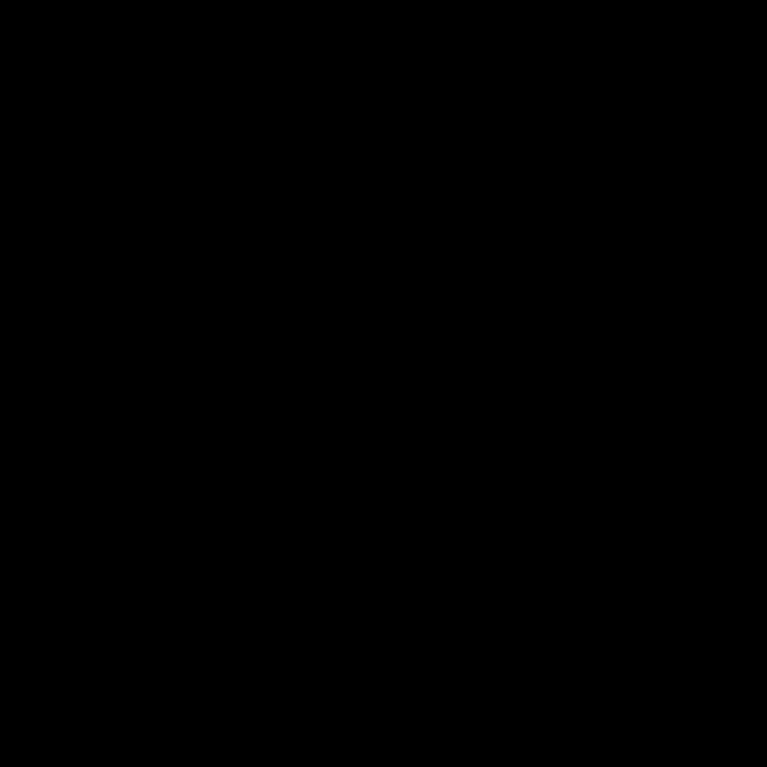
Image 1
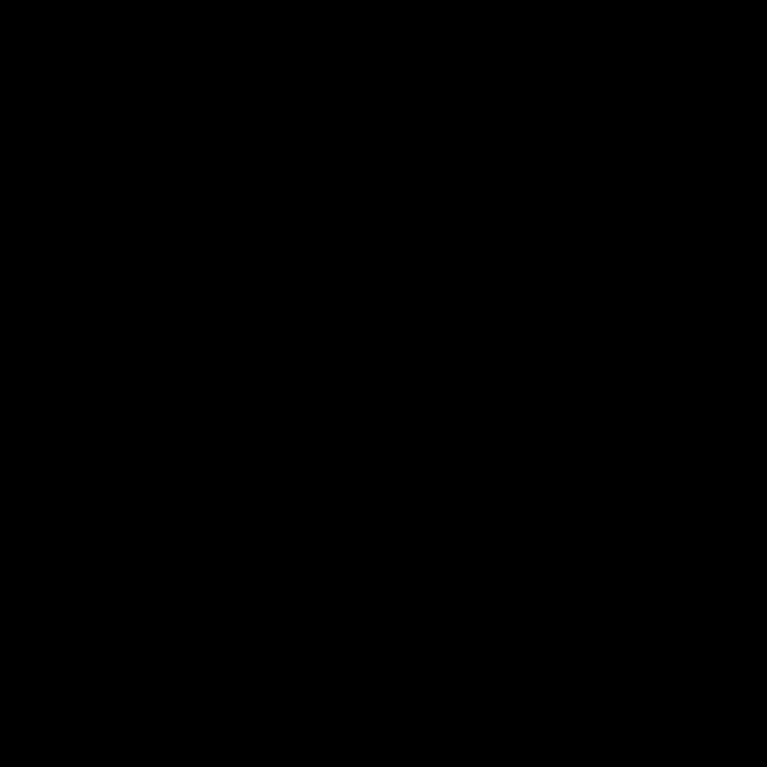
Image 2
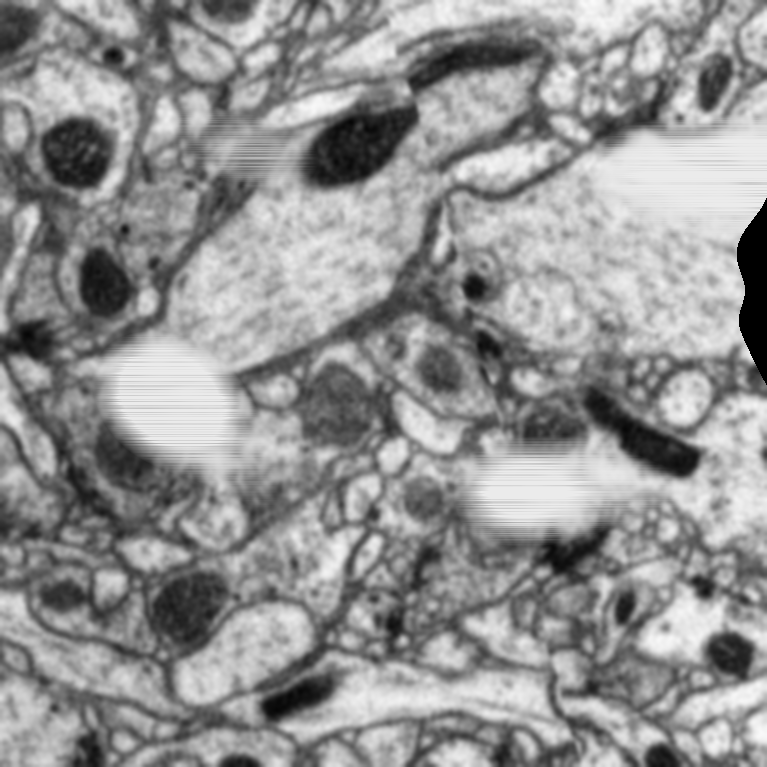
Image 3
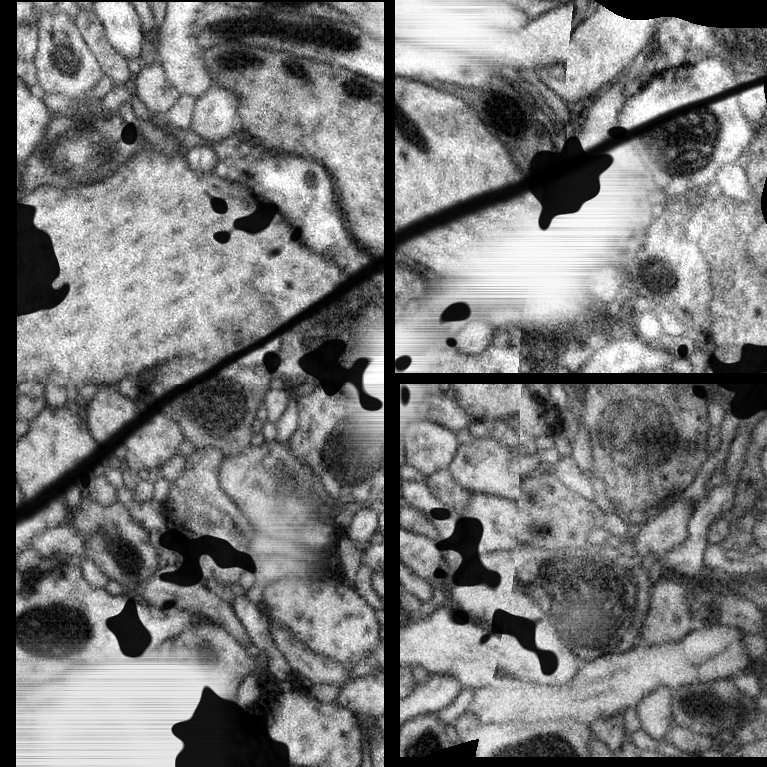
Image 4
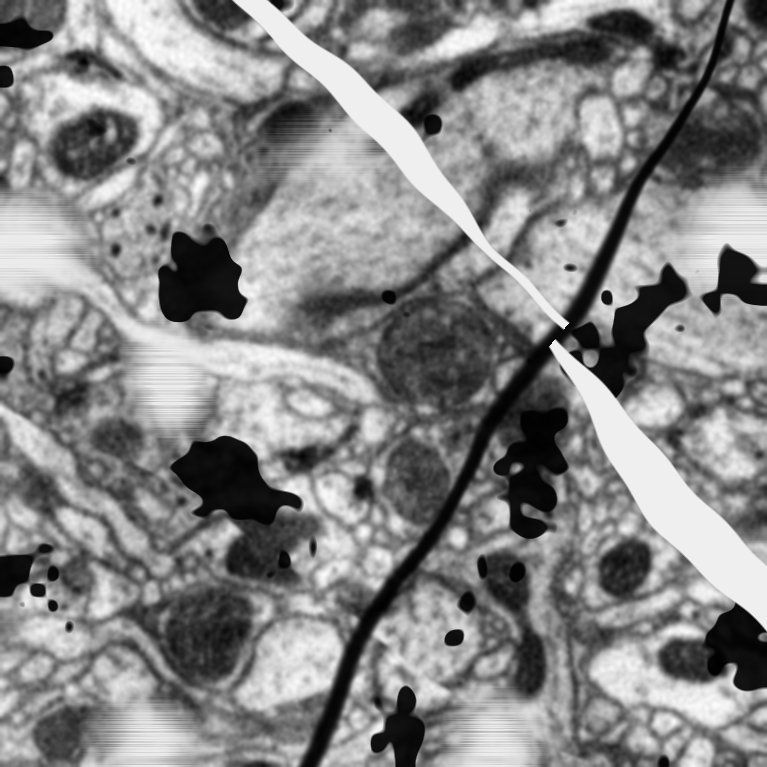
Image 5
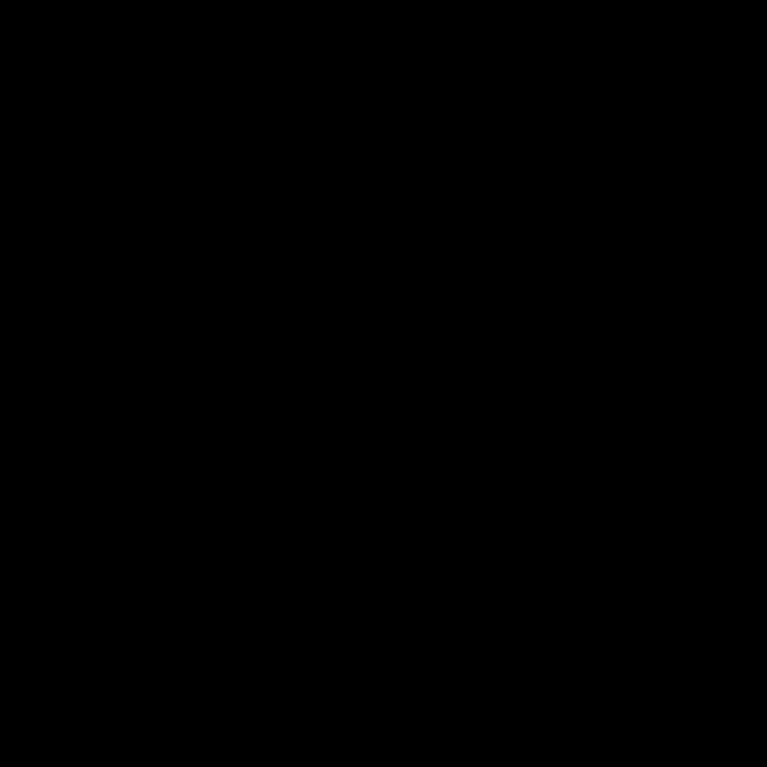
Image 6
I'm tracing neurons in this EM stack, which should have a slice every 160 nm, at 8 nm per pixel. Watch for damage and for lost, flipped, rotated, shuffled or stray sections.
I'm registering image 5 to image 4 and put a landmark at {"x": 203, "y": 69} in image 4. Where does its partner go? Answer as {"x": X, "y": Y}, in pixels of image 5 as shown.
{"x": 600, "y": 57}

